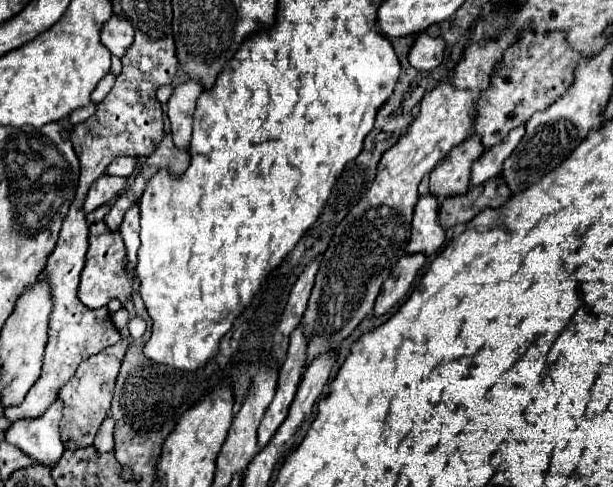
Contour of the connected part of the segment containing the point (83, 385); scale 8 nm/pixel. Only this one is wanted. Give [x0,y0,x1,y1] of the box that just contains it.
[59,339,129,449]

